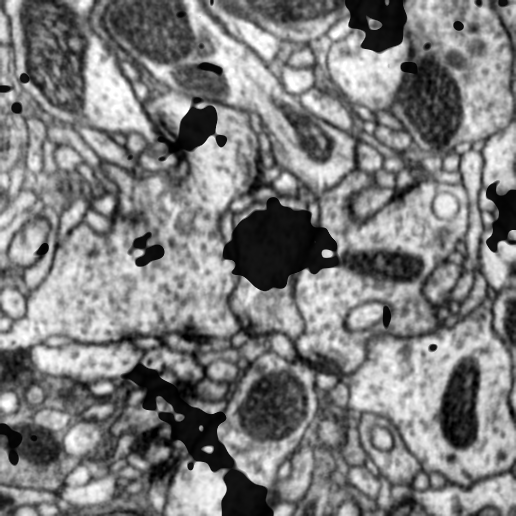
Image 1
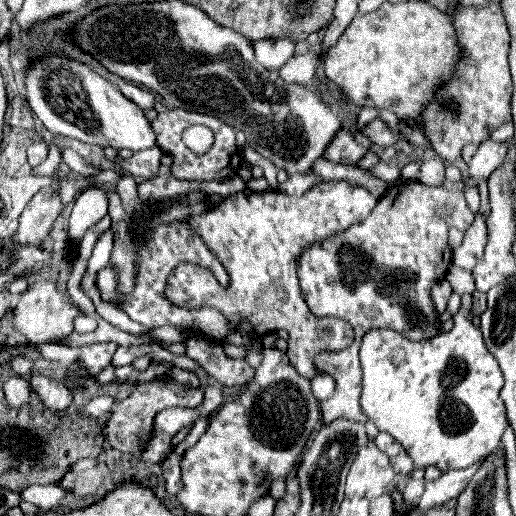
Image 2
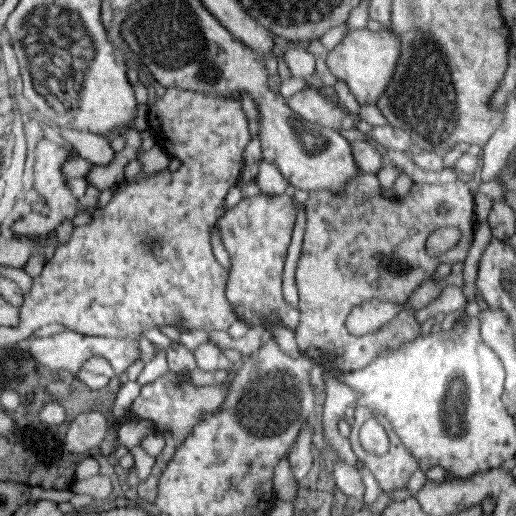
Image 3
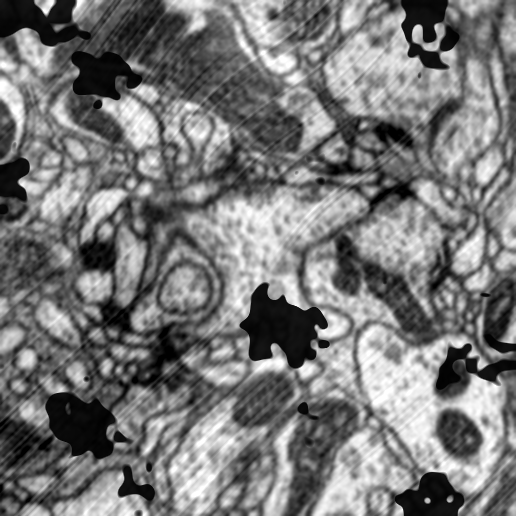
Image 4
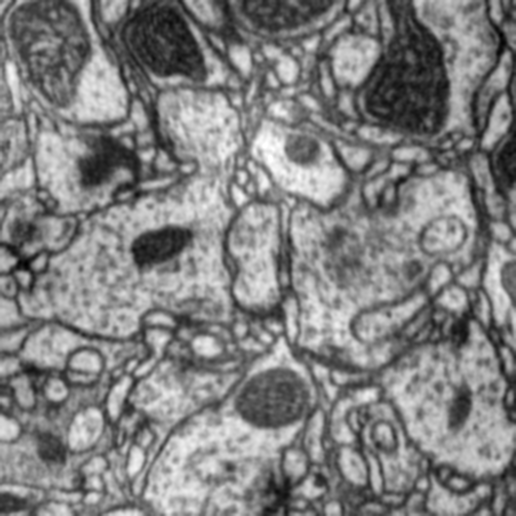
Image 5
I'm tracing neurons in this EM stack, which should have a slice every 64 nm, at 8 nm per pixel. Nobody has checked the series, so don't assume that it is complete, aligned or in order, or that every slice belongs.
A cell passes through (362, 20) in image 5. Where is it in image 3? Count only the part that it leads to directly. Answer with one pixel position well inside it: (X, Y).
(380, 7)

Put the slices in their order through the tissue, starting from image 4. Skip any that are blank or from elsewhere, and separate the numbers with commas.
4, 2, 1, 3, 5

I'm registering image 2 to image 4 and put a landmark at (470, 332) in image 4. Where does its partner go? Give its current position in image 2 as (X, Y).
(476, 329)

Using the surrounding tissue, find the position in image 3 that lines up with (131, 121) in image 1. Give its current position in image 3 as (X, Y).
(130, 128)

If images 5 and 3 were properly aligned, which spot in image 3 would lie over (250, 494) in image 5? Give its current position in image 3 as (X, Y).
(252, 506)

